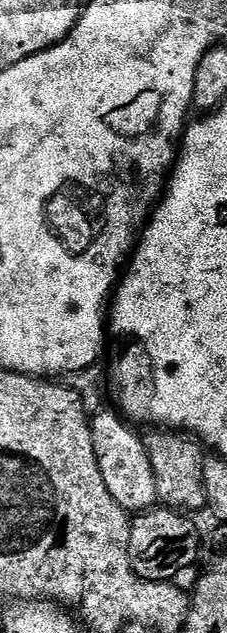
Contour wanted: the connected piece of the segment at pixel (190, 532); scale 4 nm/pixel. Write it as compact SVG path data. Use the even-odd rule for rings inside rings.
M155 506L133 517L130 526L132 570L142 580L170 582L198 560L198 528L181 511Z

